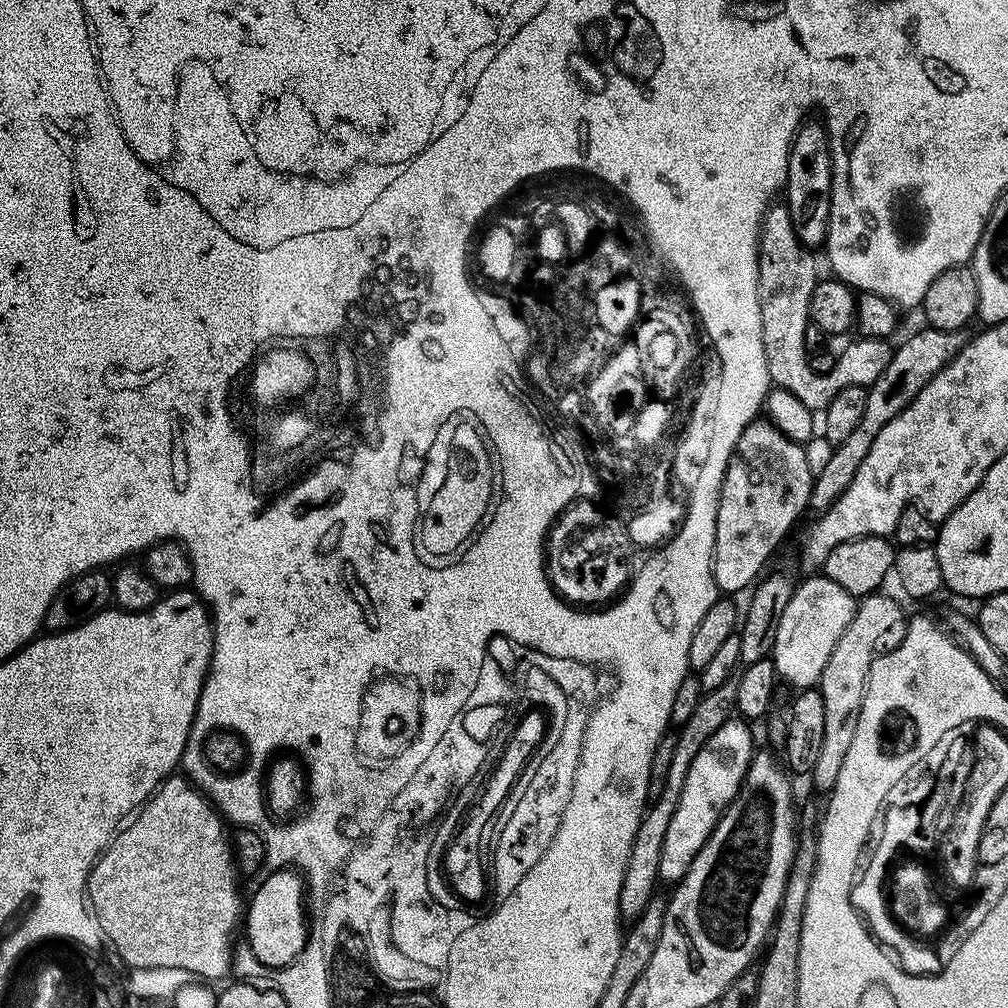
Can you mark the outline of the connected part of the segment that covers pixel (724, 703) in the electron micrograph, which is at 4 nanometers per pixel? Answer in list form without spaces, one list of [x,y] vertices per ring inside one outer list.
[[[735,678],[722,682],[718,690],[704,692],[697,708],[690,713],[690,718],[679,725],[675,733],[676,745],[674,758],[670,758],[670,767],[666,769],[666,786],[662,786],[662,794],[658,794],[645,807],[644,817],[638,822],[638,830],[634,834],[634,842],[630,846],[630,858],[626,858],[626,870],[622,874],[622,890],[618,894],[618,906],[621,917],[631,922],[646,910],[646,906],[657,895],[656,884],[660,877],[662,862],[662,842],[666,842],[666,829],[674,818],[674,810],[678,810],[678,798],[682,798],[682,786],[686,786],[686,774],[690,770],[690,762],[698,758],[698,750],[710,742],[710,738],[727,720],[733,719],[738,702],[738,682]]]

